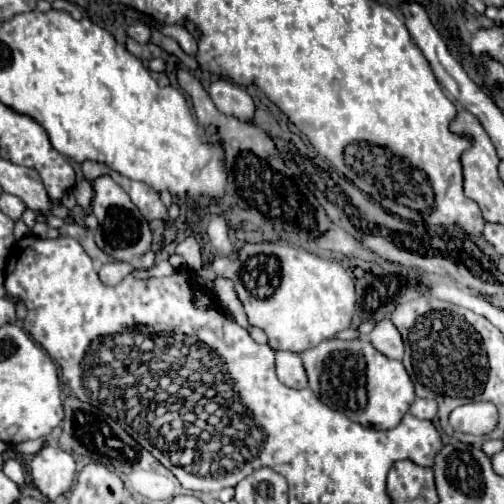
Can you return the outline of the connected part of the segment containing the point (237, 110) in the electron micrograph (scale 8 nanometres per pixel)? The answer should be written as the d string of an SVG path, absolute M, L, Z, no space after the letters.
M218 79L210 85L208 89L214 105L226 113L226 115L234 115L242 121L250 121L254 115L254 101L252 97L238 87L236 83L228 81L228 79Z

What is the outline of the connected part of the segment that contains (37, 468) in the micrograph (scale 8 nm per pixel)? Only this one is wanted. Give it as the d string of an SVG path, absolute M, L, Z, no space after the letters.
M46 445L34 455L30 473L34 487L50 501L54 501L60 495L68 493L76 477L76 461L70 453Z

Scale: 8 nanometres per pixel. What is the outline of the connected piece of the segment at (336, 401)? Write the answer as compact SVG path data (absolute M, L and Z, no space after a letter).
M328 339L318 347L302 353L302 361L308 373L308 381L316 397L334 411L344 413L350 421L364 427L392 429L400 423L410 409L414 397L414 385L402 365L376 351L368 341L340 341Z

